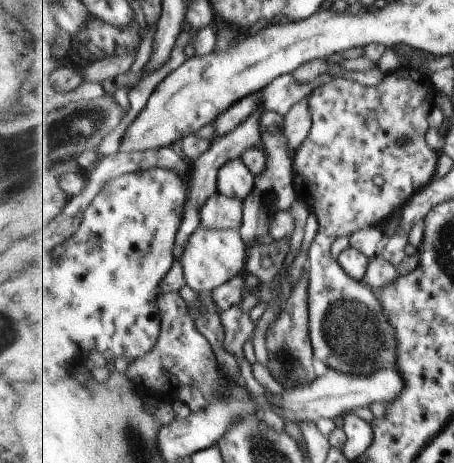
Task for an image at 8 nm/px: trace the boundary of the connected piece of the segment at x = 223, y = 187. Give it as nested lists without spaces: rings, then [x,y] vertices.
[[[242,158],[233,159],[219,171],[217,191],[229,198],[238,198],[243,202],[253,194],[255,178]]]

